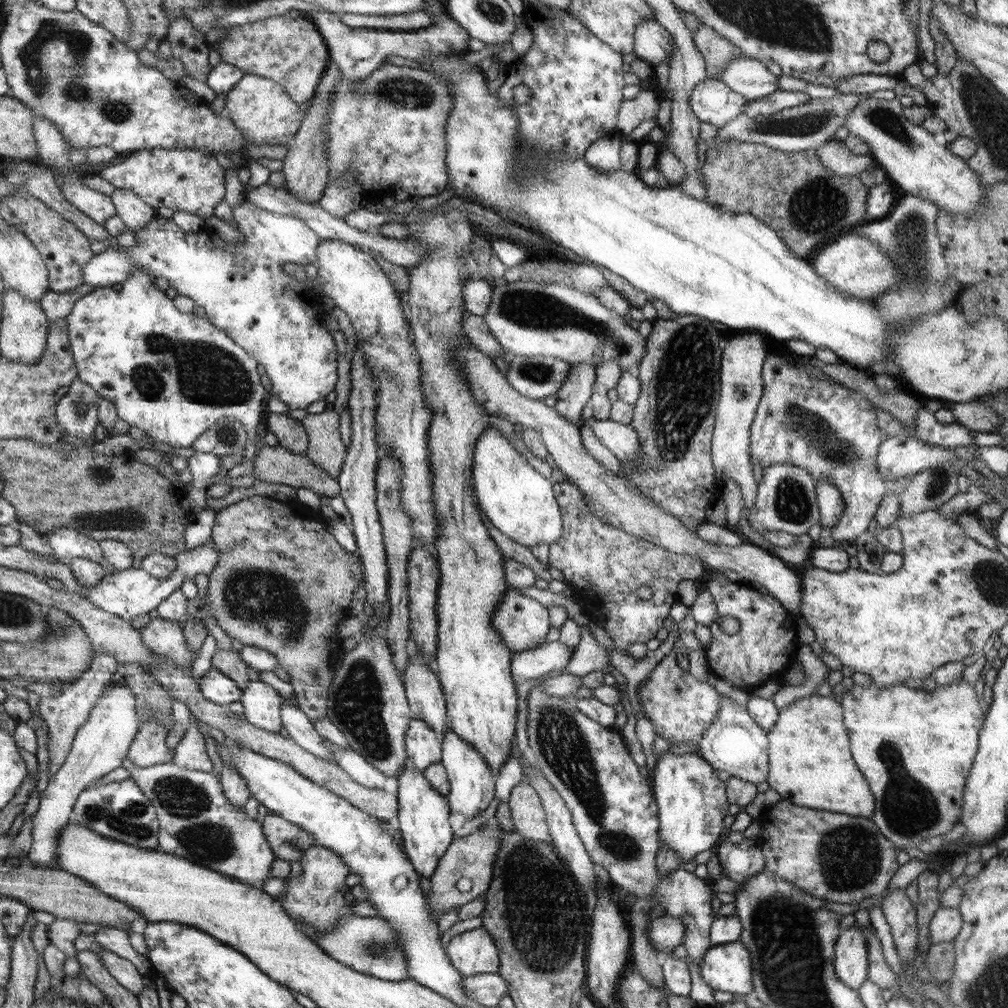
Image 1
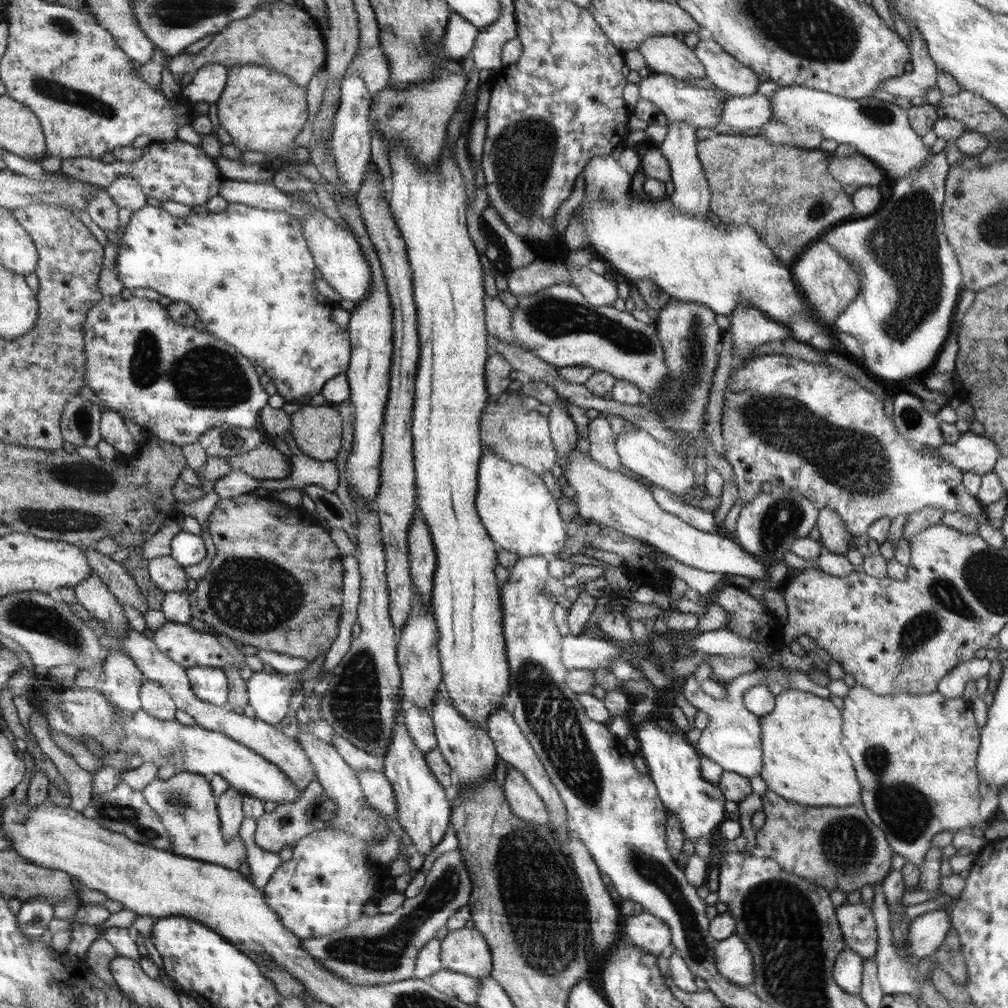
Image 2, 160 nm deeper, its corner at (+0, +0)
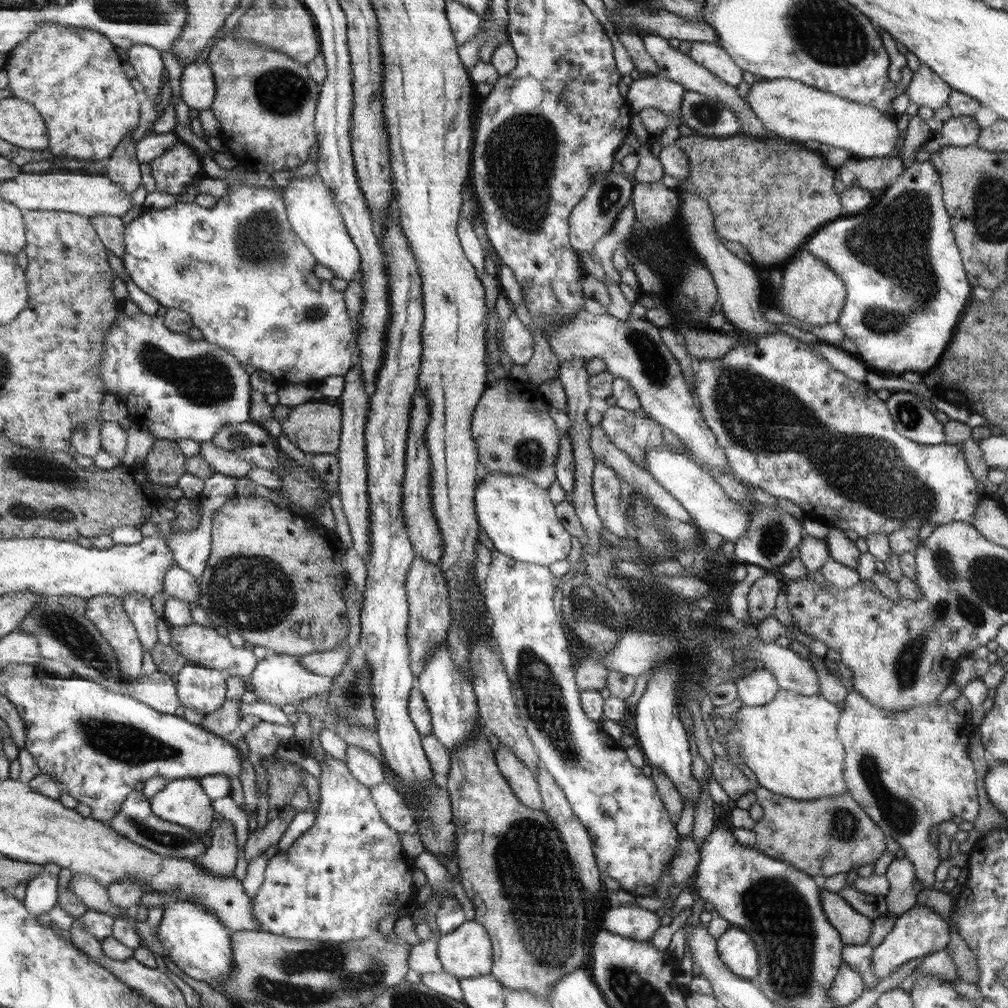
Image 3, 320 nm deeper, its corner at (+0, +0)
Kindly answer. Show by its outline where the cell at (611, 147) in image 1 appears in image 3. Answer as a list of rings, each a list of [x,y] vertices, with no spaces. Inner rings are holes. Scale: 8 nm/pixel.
[[[610,170],[602,180],[595,182],[569,217],[569,234],[574,247],[580,252],[590,253],[596,243],[612,230],[620,211],[632,201],[633,185],[634,181]]]

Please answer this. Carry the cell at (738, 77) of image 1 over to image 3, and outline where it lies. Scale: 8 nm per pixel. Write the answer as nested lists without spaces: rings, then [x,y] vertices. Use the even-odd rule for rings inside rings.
[[[691,42],[690,58],[700,66],[713,71],[724,82],[737,87],[742,82],[743,70],[734,62],[734,59],[720,46],[708,42]]]

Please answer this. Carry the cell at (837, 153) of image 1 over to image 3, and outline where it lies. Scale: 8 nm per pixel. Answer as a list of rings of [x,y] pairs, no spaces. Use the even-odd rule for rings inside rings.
[[[851,157],[837,170],[837,178],[846,187],[860,187],[867,191],[892,186],[905,169],[904,163],[895,157],[856,159]]]

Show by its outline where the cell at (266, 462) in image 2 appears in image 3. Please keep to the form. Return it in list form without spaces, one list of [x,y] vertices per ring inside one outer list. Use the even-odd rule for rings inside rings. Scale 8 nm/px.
[[[213,441],[200,443],[200,448],[199,455],[214,468],[216,473],[234,478],[244,478],[254,468],[254,465],[244,461],[244,458],[216,446]]]

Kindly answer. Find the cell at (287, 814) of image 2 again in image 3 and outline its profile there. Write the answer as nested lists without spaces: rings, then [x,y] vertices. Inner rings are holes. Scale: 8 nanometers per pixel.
[[[279,816],[268,821],[262,829],[254,829],[244,846],[244,858],[250,862],[255,857],[262,855],[268,848],[280,842],[289,824]]]

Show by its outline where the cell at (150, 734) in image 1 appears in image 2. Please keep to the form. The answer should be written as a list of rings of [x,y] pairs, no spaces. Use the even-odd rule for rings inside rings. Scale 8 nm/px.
[[[144,679],[139,692],[141,709],[159,719],[174,720],[177,706],[170,693],[156,681]]]

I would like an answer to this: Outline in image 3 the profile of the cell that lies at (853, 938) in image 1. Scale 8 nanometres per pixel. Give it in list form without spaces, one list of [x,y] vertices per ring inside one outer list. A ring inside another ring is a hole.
[[[842,962],[829,988],[828,996],[837,1006],[845,1007],[854,1002],[865,988],[862,975]]]

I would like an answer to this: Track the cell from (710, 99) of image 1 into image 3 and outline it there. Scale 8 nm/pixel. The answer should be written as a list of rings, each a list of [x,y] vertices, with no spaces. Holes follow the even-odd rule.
[[[661,75],[634,80],[628,87],[630,106],[636,112],[643,108],[657,108],[668,115],[668,127],[660,138],[661,149],[680,137],[679,127],[684,124],[681,117],[681,102],[685,88]]]

